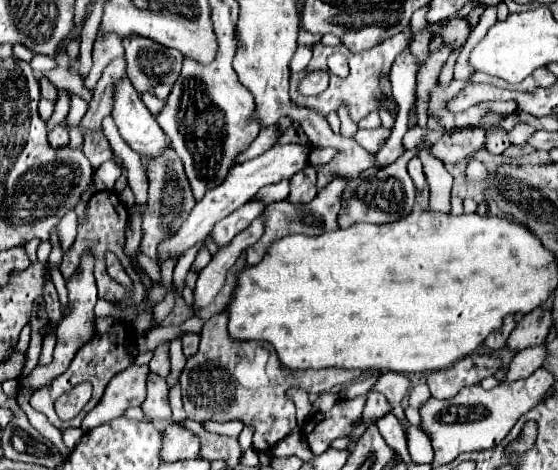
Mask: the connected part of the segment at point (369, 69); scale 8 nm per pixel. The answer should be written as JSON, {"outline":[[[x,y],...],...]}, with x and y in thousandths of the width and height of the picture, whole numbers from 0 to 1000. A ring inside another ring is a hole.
{"outline":[[[729,62],[729,66],[722,66],[722,70],[715,70],[715,74],[701,79],[701,83],[690,83],[676,104],[661,104],[654,113],[625,113],[625,104],[618,104],[615,96],[597,100],[593,109],[608,109],[608,113],[615,113],[622,121],[622,130],[625,130],[625,160],[622,164],[604,164],[604,160],[593,155],[593,177],[590,177],[590,185],[575,202],[568,202],[568,206],[543,206],[536,198],[536,177],[539,177],[539,164],[547,160],[547,151],[529,155],[529,160],[522,160],[522,206],[525,206],[525,215],[532,215],[532,223],[539,223],[539,228],[561,228],[561,232],[568,232],[579,245],[600,236],[611,219],[618,219],[625,228],[625,245],[629,245],[629,253],[636,262],[647,257],[665,236],[683,236],[683,228],[690,236],[704,240],[711,232],[711,219],[704,219],[686,198],[683,172],[694,164],[694,155],[697,155],[708,121],[733,100],[737,83],[740,83],[740,66]]]}

